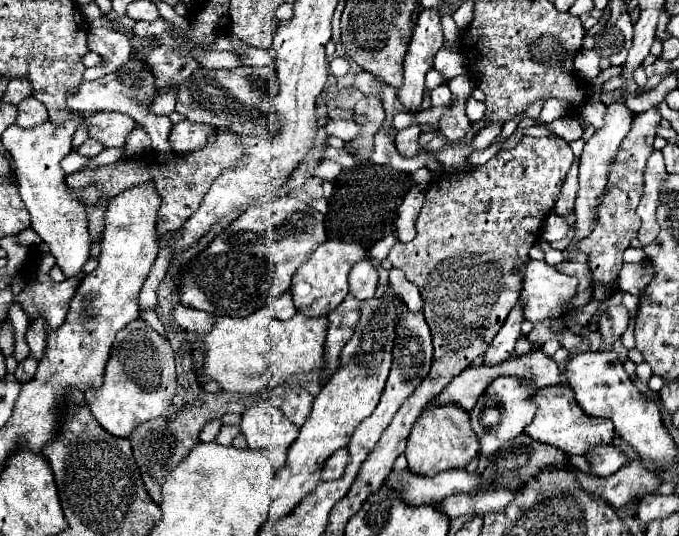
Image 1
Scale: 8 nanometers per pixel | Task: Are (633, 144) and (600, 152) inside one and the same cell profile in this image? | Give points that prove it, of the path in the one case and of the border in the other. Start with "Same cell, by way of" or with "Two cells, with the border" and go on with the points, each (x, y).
Two cells, with the border (591, 231), (595, 223), (600, 197), (606, 194), (610, 165), (612, 165), (617, 152), (620, 150), (621, 142), (631, 129), (634, 115)

